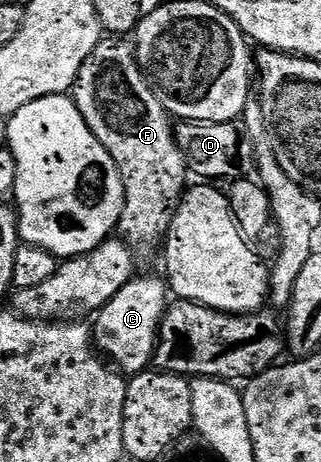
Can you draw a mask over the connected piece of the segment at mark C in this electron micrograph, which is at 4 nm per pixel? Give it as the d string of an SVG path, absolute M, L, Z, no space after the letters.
M135 275L116 298L99 308L92 324L92 335L103 357L119 372L133 378L147 371L154 363L154 352L159 342L159 328L168 305L168 284L161 275Z

